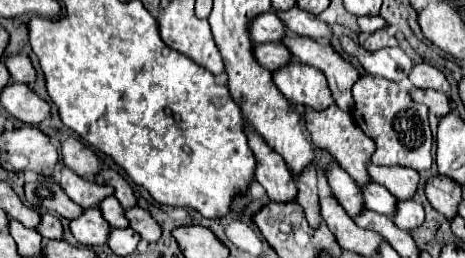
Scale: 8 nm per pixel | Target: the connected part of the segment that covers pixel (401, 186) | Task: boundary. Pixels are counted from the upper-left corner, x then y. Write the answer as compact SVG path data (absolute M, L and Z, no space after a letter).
M369 161L367 171L369 171L369 177L373 181L387 187L391 191L391 195L397 197L397 199L411 199L415 195L415 191L417 191L419 173L415 169L401 167L401 165L379 167L379 165L373 165Z

